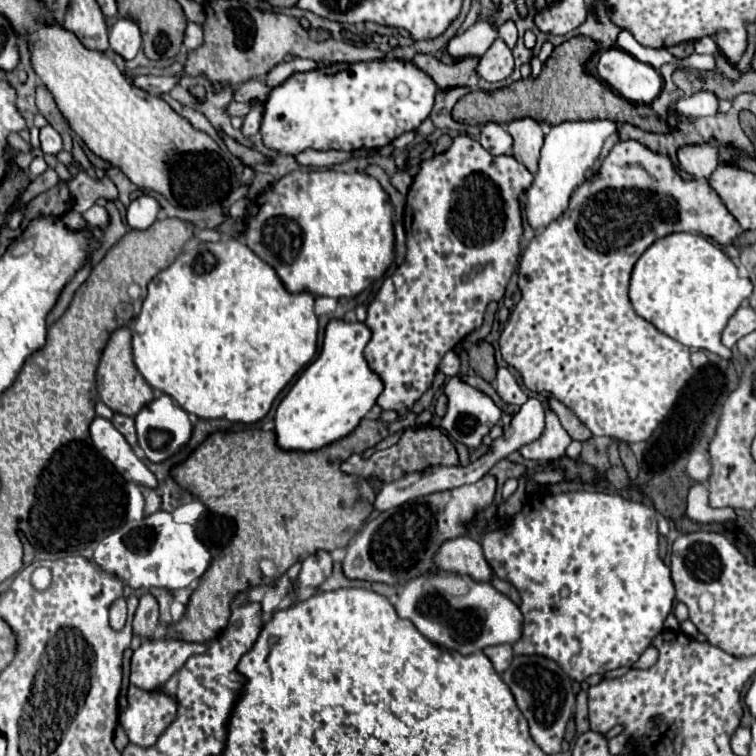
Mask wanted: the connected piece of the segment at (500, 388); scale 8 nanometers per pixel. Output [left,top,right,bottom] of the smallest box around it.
[497,368,527,406]

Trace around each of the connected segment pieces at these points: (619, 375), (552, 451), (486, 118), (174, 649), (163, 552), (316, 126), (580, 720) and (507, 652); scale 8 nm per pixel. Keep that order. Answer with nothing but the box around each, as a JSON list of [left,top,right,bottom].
[[499,140,739,442],[519,408,571,460],[453,36,669,132],[131,640,207,690],[93,512,209,590],[261,60,437,156],[575,690,589,734],[483,644,513,674]]

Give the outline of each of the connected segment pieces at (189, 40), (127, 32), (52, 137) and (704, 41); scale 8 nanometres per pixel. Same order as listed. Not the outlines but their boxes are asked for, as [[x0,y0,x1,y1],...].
[[183,22,203,50],[109,18,141,60],[39,124,61,154],[695,38,717,54]]

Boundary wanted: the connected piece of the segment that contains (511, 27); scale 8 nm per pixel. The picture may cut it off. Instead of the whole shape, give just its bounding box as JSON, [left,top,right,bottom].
[497,22,517,48]

